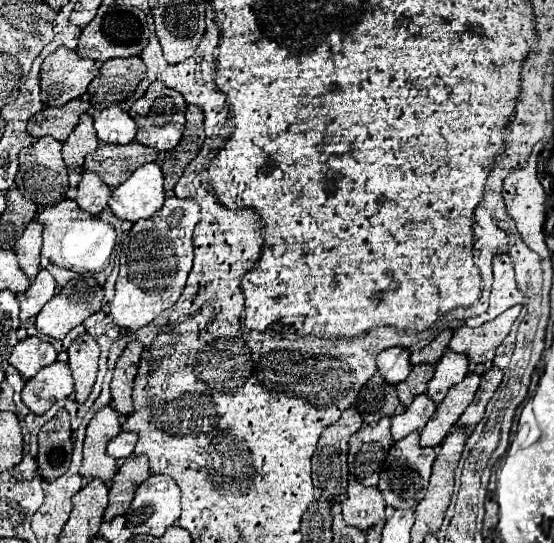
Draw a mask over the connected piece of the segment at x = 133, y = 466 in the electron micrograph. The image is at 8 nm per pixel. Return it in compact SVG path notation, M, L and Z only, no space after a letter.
M128 457L126 463L118 469L118 473L112 477L112 487L108 493L110 505L104 511L104 521L112 521L116 515L124 515L136 487L150 475L148 469L148 457Z

